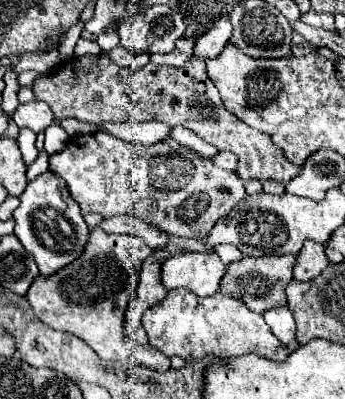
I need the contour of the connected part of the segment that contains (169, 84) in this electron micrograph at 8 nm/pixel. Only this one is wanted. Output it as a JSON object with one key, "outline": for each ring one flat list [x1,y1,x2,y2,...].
{"outline":[[104,52,98,56,72,58,52,74,38,78,34,82,34,94,54,110,54,122,58,124,62,118,76,118,96,124,158,120,170,126,186,126,218,150,230,150,236,154,236,174,244,182,258,180,288,184,300,170,282,158,282,150,278,150,266,134,238,122,238,118,232,118,232,114,222,106,216,86,206,76,204,62,198,62,196,58,188,60,182,68,148,64,140,70,112,64]]}

